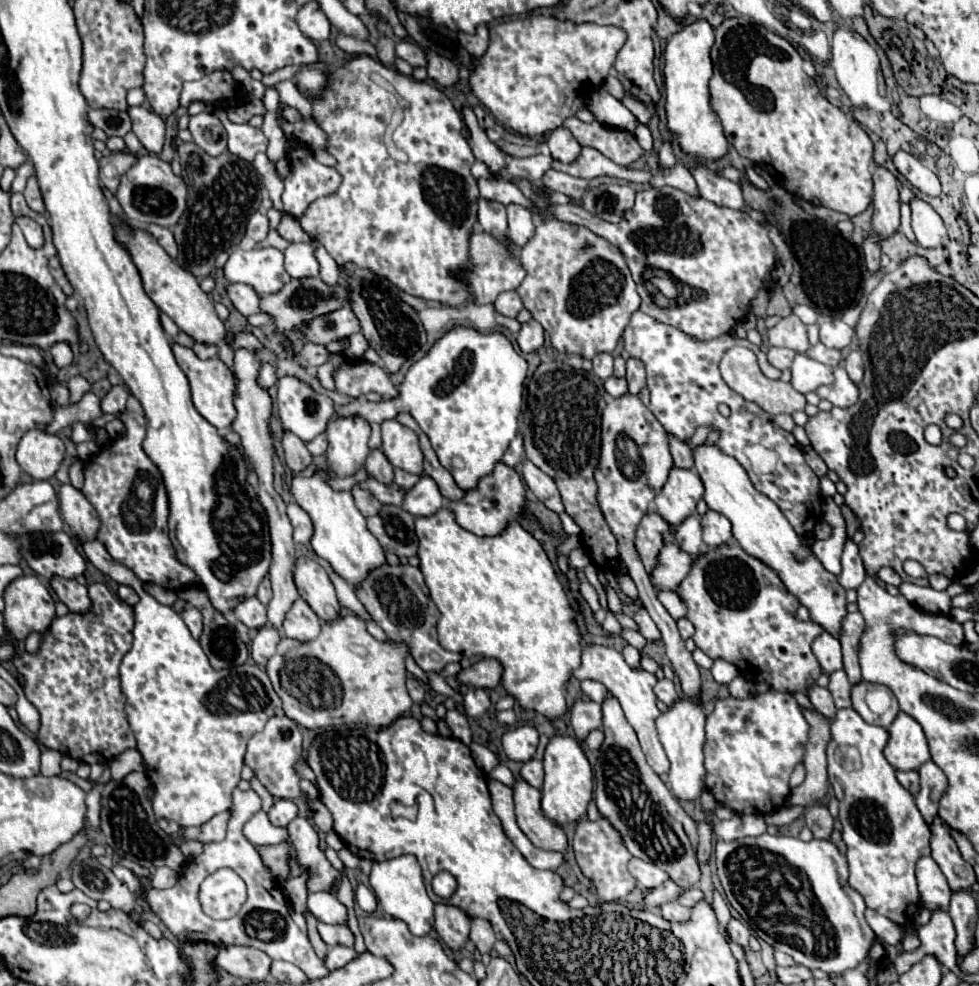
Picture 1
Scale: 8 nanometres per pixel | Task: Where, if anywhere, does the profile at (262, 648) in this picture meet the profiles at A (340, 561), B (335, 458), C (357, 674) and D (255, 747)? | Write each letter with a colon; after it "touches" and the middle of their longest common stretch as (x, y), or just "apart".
A: apart
B: apart
C: touches (274, 653)
D: apart

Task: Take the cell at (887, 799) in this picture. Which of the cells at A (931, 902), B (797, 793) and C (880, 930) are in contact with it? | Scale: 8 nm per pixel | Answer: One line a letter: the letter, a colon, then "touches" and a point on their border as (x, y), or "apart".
A: touches (916, 878)
B: touches (826, 755)
C: touches (886, 917)

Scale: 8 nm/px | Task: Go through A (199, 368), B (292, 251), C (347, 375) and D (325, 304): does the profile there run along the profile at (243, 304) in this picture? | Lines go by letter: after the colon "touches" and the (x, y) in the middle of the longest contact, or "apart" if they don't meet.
A: apart
B: apart
C: apart
D: touches (258, 303)

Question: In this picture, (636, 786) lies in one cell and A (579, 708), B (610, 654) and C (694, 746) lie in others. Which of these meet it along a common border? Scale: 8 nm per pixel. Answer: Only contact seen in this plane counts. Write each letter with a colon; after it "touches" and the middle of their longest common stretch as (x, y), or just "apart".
A: touches (601, 715)
B: touches (636, 735)
C: touches (671, 792)

